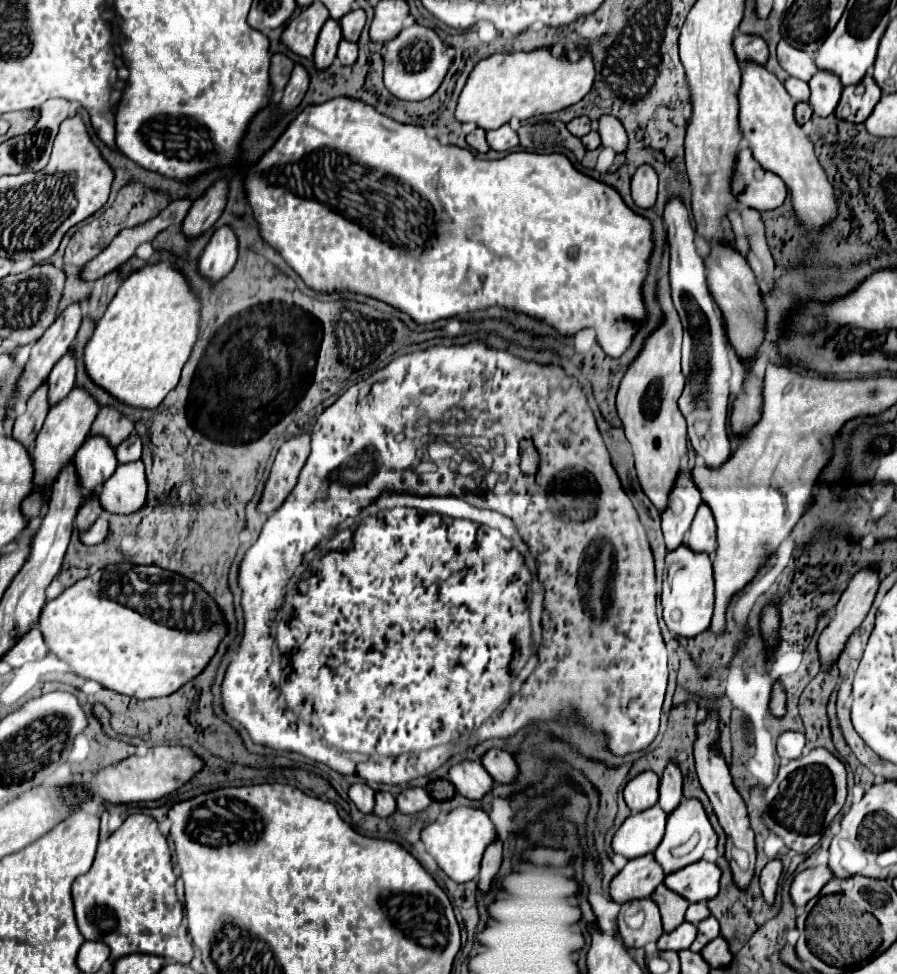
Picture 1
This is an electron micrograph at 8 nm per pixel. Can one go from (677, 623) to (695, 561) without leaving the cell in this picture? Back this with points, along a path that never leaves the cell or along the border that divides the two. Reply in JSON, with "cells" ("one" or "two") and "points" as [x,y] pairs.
{"cells":"one","points":[[676,625],[682,628]]}

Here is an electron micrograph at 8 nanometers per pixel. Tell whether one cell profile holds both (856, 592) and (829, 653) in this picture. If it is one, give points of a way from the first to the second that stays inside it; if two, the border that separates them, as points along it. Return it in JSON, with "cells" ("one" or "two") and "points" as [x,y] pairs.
{"cells":"one","points":[[834,634]]}

